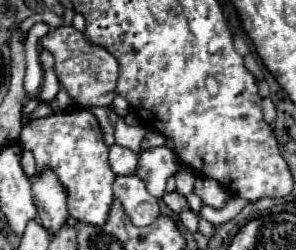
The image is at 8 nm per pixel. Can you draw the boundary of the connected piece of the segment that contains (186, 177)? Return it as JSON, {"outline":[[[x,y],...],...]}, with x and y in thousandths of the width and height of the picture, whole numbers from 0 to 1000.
{"outline":[[[608,688],[608,712],[595,732],[595,760],[628,776],[628,768],[649,768],[649,736],[655,736],[655,696],[642,688]]]}

